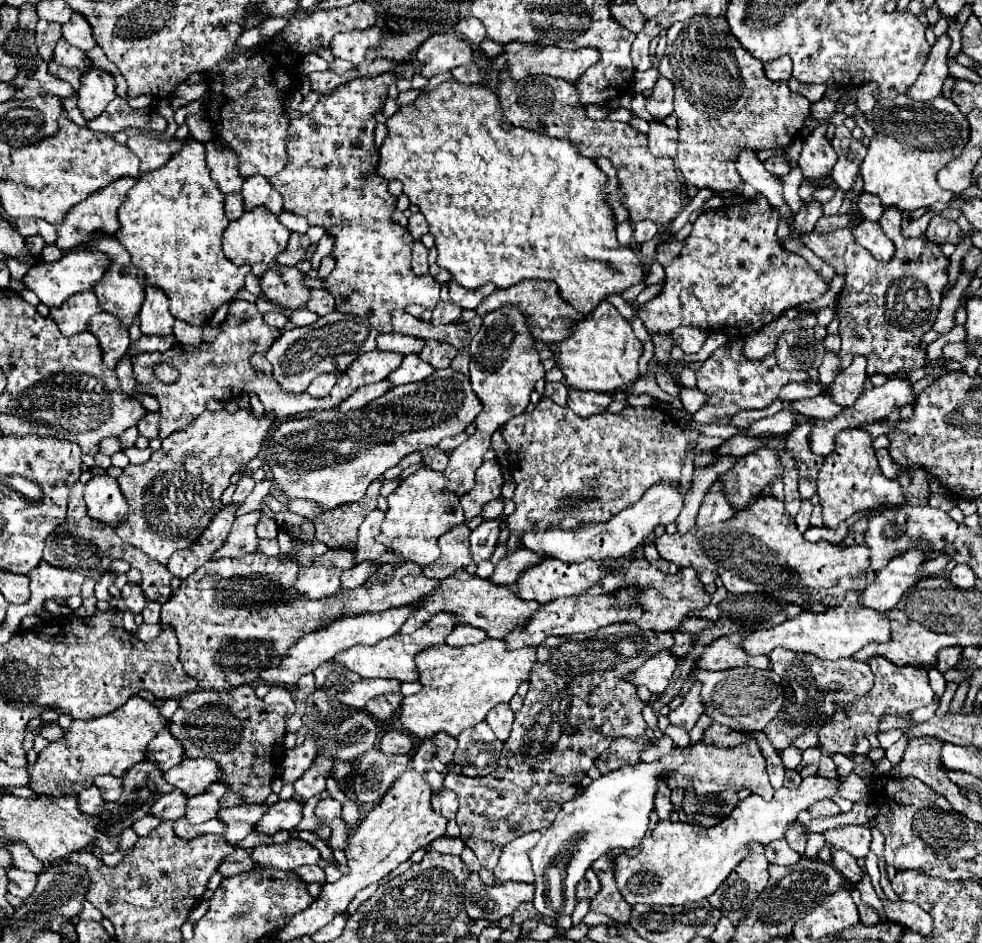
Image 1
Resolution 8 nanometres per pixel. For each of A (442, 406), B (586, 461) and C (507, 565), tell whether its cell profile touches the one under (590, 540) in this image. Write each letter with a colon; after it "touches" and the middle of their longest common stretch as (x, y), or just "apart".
A: apart
B: touches (594, 522)
C: touches (532, 551)

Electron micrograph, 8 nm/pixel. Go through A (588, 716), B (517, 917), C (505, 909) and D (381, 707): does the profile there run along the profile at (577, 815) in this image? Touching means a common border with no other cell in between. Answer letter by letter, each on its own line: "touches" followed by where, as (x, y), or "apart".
A: touches (561, 809)
B: touches (536, 909)
C: touches (534, 892)
D: apart

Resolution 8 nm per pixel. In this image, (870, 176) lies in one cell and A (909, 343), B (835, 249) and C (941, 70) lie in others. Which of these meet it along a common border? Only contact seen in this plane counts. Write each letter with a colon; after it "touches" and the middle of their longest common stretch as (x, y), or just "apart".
A: touches (894, 207)
B: apart
C: touches (921, 101)

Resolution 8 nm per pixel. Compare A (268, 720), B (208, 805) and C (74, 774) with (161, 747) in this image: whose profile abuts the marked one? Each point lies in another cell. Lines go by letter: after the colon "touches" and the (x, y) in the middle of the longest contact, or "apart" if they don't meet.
A: touches (179, 740)
B: apart
C: touches (152, 739)

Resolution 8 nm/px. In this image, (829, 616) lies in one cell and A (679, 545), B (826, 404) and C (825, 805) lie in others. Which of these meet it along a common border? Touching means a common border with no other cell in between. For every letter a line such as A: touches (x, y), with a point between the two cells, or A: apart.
A: touches (832, 604)
B: apart
C: apart

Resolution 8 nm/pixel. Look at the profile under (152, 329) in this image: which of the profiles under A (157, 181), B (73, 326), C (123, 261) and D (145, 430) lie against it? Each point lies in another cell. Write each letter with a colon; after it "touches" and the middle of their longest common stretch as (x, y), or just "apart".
A: touches (166, 297)
B: apart
C: touches (143, 300)
D: apart

